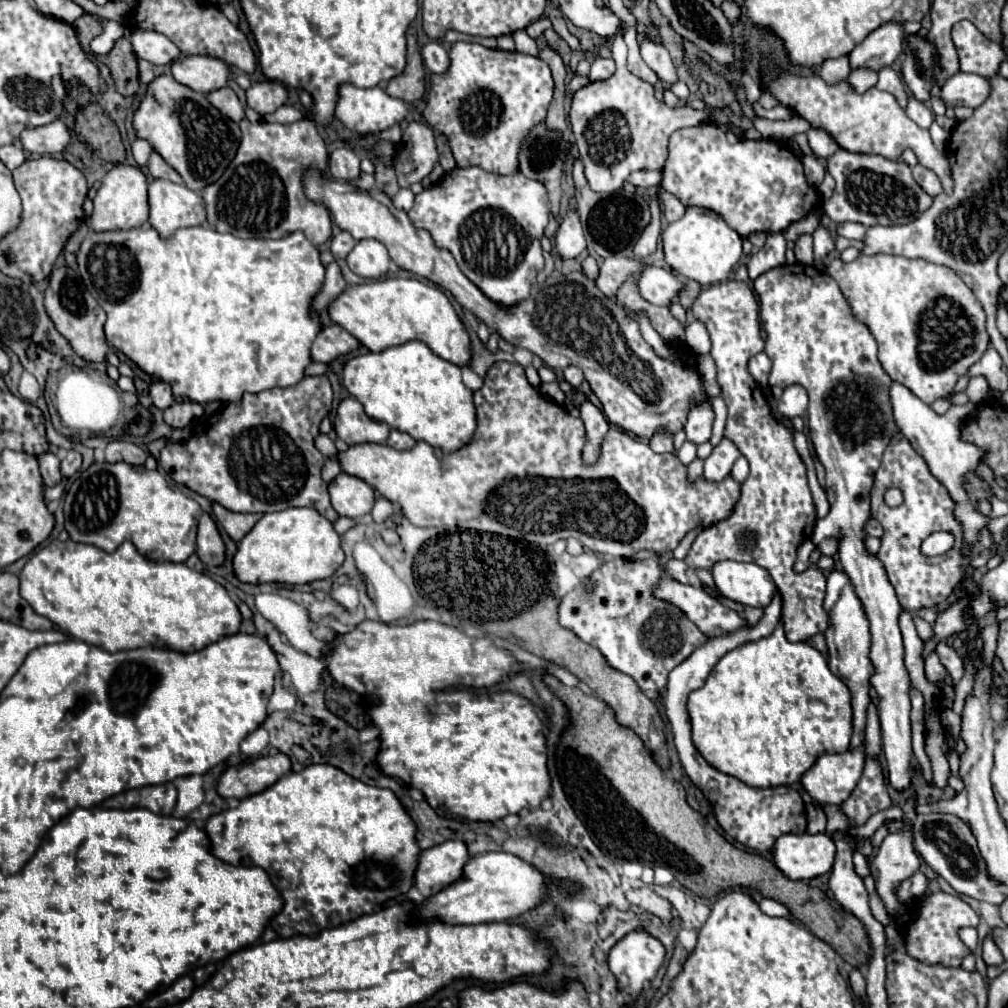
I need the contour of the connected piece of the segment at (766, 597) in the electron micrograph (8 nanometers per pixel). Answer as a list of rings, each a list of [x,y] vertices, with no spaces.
[[[719,561],[713,567],[713,579],[721,595],[741,605],[765,609],[775,595],[775,583],[769,573],[755,563]]]

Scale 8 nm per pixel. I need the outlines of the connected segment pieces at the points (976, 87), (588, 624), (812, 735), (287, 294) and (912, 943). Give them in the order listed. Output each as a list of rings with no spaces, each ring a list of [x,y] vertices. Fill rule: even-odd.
[[[957,73],[945,81],[941,89],[941,97],[945,99],[947,107],[965,105],[965,107],[979,107],[991,93],[991,83],[987,77],[973,75],[973,73]]]
[[[639,551],[629,559],[615,557],[589,575],[595,591],[587,593],[583,585],[577,585],[559,605],[559,623],[597,647],[613,669],[633,677],[643,691],[665,689],[669,671],[707,641],[685,613],[651,595],[651,587],[661,575],[659,555],[655,553]]]
[[[777,625],[777,629],[769,637],[753,641],[753,643],[745,643],[745,645],[729,651],[713,667],[713,671],[707,677],[705,685],[689,695],[687,709],[689,709],[689,717],[691,717],[691,725],[693,725],[693,743],[699,749],[699,753],[705,757],[705,761],[711,767],[715,767],[717,771],[721,771],[725,775],[733,775],[733,777],[737,777],[739,781],[743,781],[743,783],[747,783],[751,787],[779,787],[779,785],[795,785],[795,783],[799,783],[803,773],[813,767],[813,763],[817,761],[819,755],[823,755],[823,753],[845,753],[849,749],[849,741],[851,741],[851,733],[853,733],[851,695],[849,695],[847,685],[837,675],[831,673],[831,669],[827,665],[827,659],[817,649],[813,649],[807,643],[789,643],[785,639],[785,633],[783,633],[781,625]]]
[[[147,225],[147,227],[129,229],[129,231],[89,233],[87,239],[81,243],[81,249],[77,253],[77,263],[81,273],[87,271],[91,275],[93,285],[99,291],[97,295],[99,305],[107,313],[107,323],[105,323],[107,343],[119,349],[121,353],[125,353],[145,373],[173,385],[175,397],[197,401],[197,403],[241,401],[243,393],[259,393],[273,387],[291,387],[305,377],[305,367],[311,363],[311,345],[323,329],[321,317],[311,309],[311,303],[323,287],[325,267],[319,259],[317,247],[303,233],[291,233],[289,237],[283,237],[283,239],[239,239],[239,237],[233,237],[231,233],[219,233],[215,229],[185,227],[185,229],[177,229],[177,233],[169,239],[161,239],[157,231],[151,225]]]
[[[943,891],[927,893],[923,901],[919,901],[909,911],[909,921],[905,925],[905,951],[909,957],[925,963],[925,965],[943,965],[943,967],[961,967],[961,961],[971,951],[959,939],[961,927],[977,927],[977,913],[955,895],[947,895]]]

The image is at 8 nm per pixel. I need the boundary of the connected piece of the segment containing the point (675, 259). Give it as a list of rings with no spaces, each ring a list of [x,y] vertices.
[[[689,207],[681,221],[667,225],[661,239],[665,249],[665,261],[669,263],[669,267],[679,275],[693,279],[701,285],[725,281],[741,259],[743,241],[739,233],[735,233],[717,213],[701,207]]]

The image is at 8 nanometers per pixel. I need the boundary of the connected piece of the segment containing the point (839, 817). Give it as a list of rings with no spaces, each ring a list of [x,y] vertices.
[[[825,805],[823,809],[825,809],[825,815],[827,815],[825,835],[833,839],[833,833],[847,829],[847,817],[845,817],[845,815],[839,811],[839,807],[835,807],[835,805]]]

